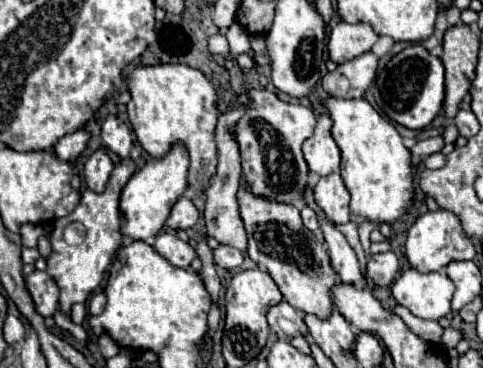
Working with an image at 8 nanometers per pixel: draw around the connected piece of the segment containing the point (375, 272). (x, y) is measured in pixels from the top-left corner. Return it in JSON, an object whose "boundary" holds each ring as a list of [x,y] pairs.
{"boundary":[[[388,251],[388,253],[378,253],[378,255],[372,255],[368,259],[368,265],[366,265],[366,273],[372,277],[372,281],[376,285],[382,285],[382,287],[388,287],[396,273],[398,273],[398,257]]]}

